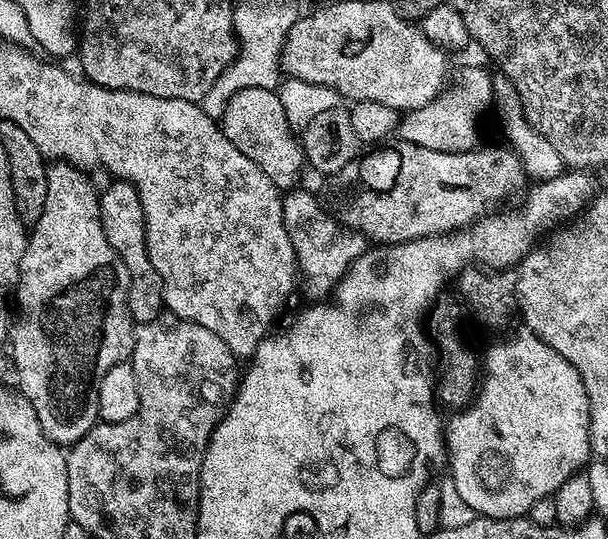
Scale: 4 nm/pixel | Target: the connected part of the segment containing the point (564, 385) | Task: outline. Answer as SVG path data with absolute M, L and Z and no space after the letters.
M522 334L508 343L497 344L488 353L487 359L485 355L485 374L482 376L477 398L470 407L456 414L459 416L451 424L448 422L445 427L445 451L449 456L449 467L451 463L449 478L457 485L457 493L461 493L465 505L469 505L469 509L473 509L476 516L484 519L517 519L526 516L534 503L552 498L555 491L561 489L561 485L565 485L569 477L580 474L591 457L591 410L581 375L577 373L577 369L573 369L569 360L557 353L557 349L545 345L545 341L541 341L536 335Z

